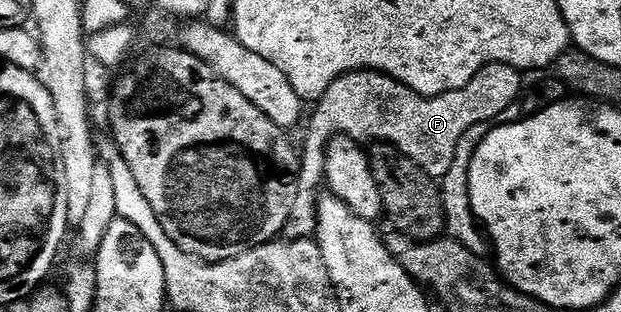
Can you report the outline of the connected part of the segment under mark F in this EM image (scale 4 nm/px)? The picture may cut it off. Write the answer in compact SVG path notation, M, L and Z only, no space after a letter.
M488 64L480 68L480 72L464 84L464 88L444 92L435 98L422 98L412 92L412 88L374 70L353 70L337 78L313 107L315 110L310 118L310 131L306 134L306 147L300 150L298 191L286 222L285 237L308 238L318 227L317 204L326 176L326 145L331 138L341 136L353 138L359 144L375 142L392 145L429 178L440 180L452 168L456 148L460 140L471 133L469 130L493 123L498 120L493 118L500 117L513 102L515 105L519 101L524 90L522 78L523 71L508 64Z

